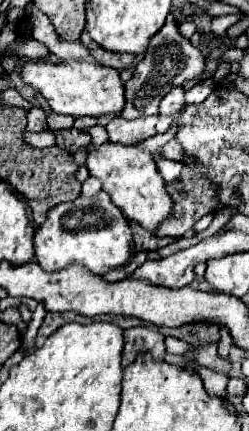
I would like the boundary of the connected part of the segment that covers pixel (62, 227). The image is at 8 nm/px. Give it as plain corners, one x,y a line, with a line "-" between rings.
105,190
91,198
79,196
73,202
57,204
47,212
47,222
35,232
35,258
45,272
65,270
73,264
85,266
95,276
127,266
135,256
129,220
111,202

